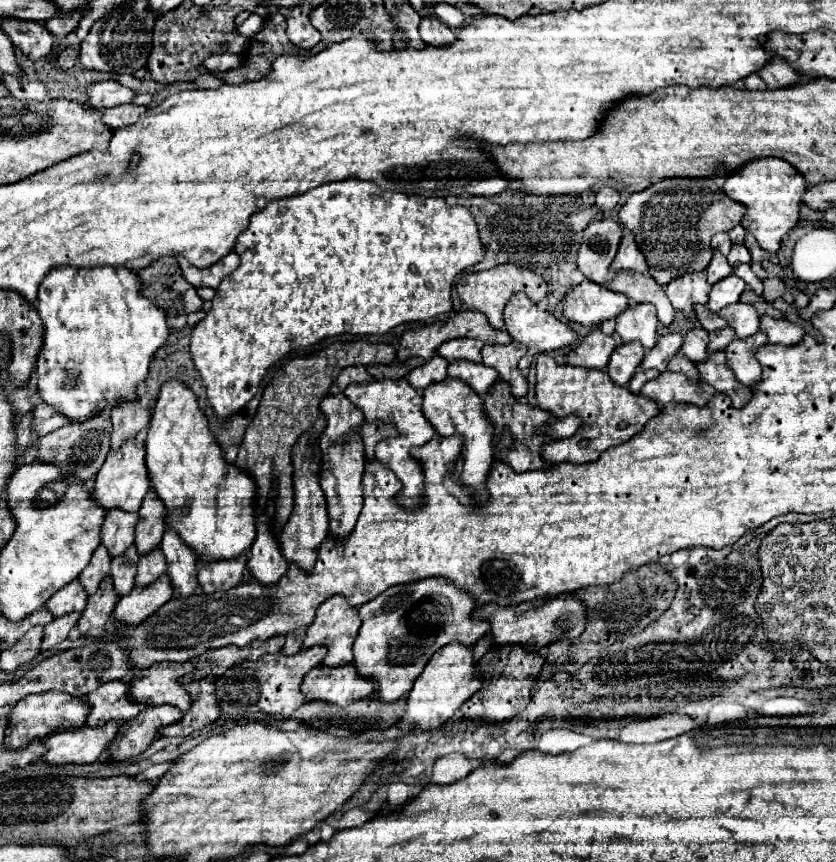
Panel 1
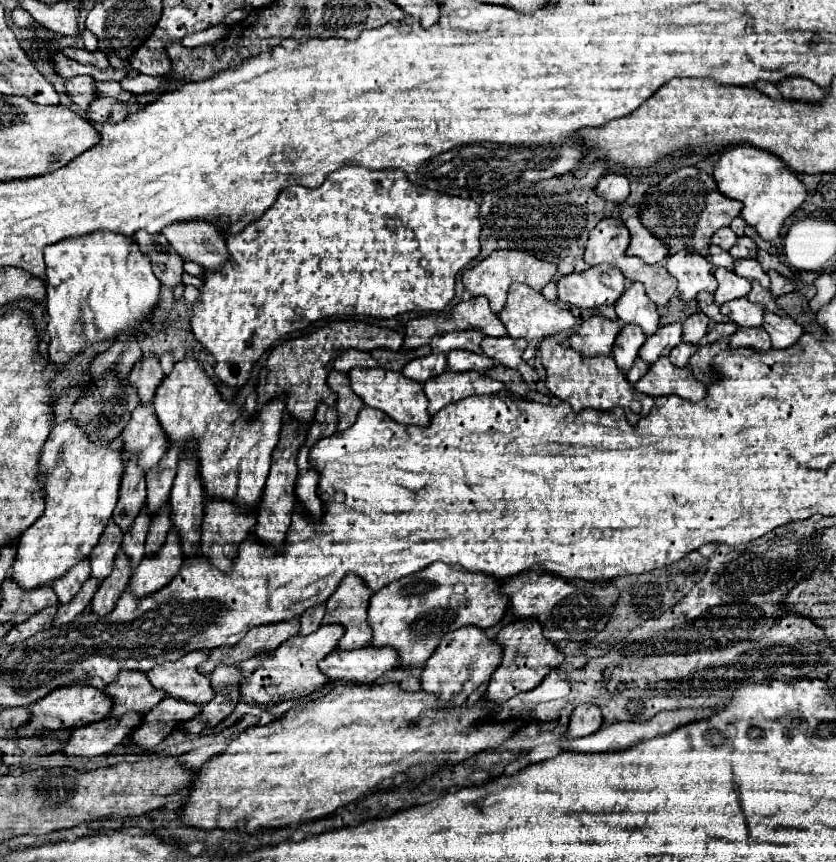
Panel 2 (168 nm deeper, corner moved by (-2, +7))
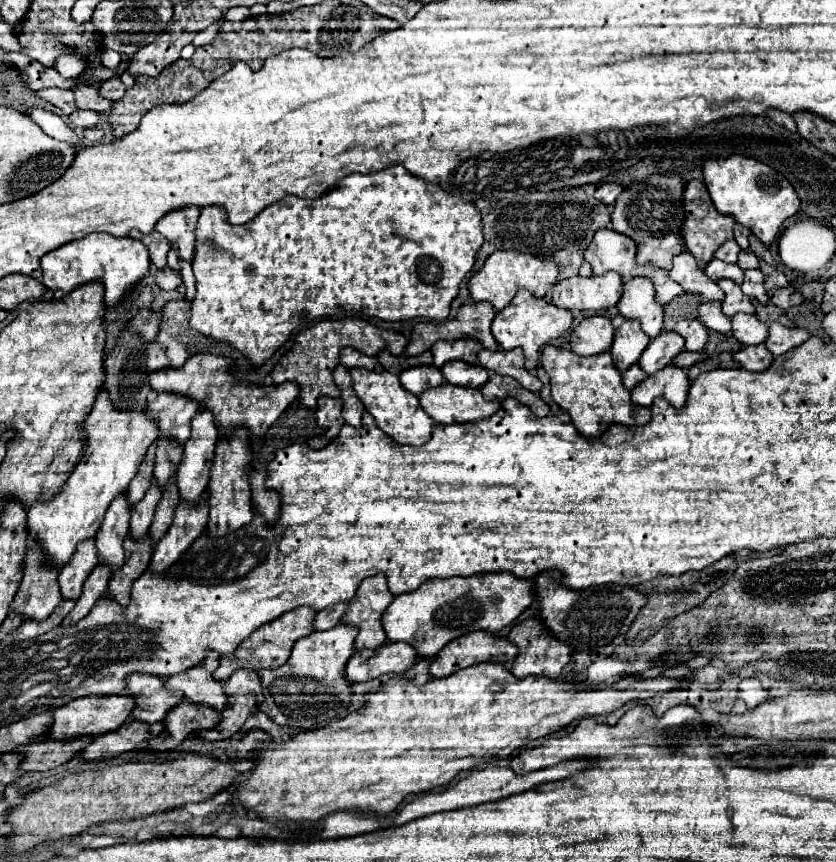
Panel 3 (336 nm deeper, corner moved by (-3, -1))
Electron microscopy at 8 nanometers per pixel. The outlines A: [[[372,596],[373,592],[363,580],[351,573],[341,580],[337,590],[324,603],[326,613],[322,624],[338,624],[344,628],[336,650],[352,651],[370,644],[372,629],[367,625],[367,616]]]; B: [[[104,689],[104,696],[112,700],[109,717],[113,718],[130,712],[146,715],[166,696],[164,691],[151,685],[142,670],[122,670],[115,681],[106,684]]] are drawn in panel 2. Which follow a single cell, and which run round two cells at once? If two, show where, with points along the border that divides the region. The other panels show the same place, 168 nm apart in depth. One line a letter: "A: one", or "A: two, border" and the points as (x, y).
A: one
B: one

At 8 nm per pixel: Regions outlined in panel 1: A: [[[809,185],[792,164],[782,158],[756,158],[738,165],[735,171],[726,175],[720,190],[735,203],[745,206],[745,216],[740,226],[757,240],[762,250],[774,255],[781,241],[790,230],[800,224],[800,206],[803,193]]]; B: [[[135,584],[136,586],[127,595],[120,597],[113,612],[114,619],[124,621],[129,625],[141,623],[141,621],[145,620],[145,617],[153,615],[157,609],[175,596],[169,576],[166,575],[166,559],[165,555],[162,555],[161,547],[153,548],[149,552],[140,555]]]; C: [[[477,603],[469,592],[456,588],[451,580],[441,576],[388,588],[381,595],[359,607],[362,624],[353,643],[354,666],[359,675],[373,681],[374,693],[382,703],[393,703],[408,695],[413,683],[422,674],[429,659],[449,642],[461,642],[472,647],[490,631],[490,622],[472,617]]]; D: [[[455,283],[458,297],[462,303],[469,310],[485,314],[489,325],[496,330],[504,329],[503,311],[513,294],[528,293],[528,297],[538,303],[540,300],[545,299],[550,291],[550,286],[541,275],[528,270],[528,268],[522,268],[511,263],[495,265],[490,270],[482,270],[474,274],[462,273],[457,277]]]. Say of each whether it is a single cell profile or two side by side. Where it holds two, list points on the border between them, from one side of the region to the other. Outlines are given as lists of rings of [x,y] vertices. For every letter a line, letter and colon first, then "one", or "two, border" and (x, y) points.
A: one
B: two, border (165, 573), (161, 573), (147, 586), (136, 585)
C: one
D: one

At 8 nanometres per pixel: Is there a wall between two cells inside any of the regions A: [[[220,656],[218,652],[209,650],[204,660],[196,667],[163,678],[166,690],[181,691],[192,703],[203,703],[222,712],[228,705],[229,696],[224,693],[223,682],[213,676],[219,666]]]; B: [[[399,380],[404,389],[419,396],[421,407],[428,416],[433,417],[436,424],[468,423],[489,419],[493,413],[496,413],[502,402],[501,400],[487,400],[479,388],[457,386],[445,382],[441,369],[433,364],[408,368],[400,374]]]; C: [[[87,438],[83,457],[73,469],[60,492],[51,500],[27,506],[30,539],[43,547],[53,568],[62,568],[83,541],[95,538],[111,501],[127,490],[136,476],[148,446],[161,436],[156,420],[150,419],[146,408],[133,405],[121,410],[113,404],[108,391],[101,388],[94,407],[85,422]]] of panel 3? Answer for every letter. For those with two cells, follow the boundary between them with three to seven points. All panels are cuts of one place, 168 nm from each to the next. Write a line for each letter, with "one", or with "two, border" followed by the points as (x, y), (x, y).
A: one
B: two, border (445, 382), (423, 390), (418, 395)
C: one

